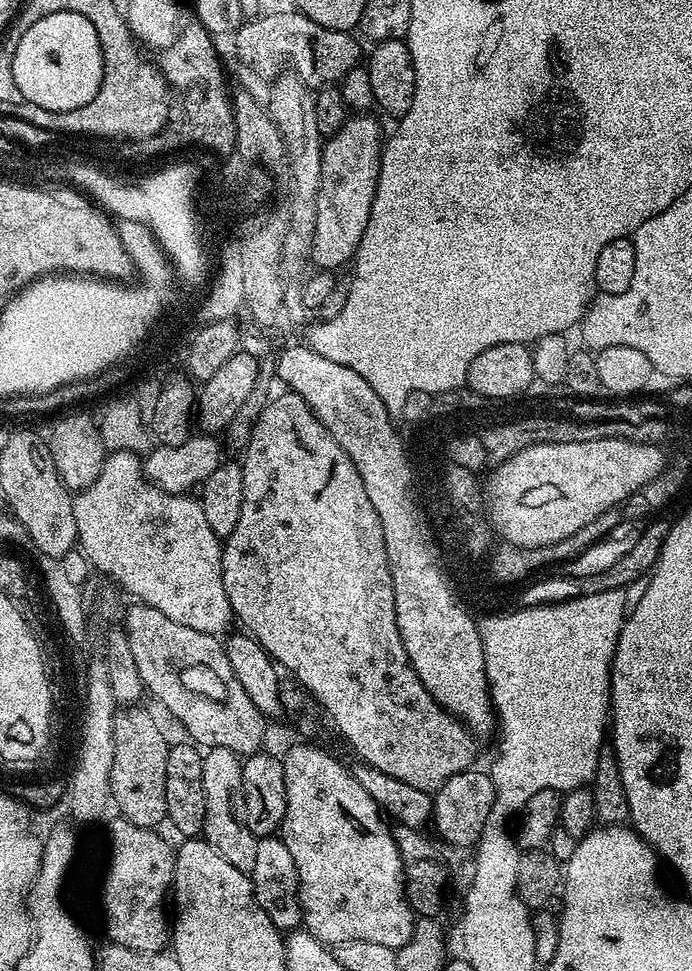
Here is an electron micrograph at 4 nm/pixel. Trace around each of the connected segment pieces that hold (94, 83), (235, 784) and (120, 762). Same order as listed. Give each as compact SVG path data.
M56 13L42 18L42 22L34 22L26 34L15 41L16 49L12 55L12 73L14 84L22 90L25 100L34 106L42 106L45 110L68 111L86 106L97 99L98 86L104 77L104 64L98 34L95 33L87 18L78 13Z
M209 748L203 753L204 761L202 762L202 790L204 791L204 826L202 829L202 839L234 870L242 870L251 873L254 866L254 854L258 851L256 845L257 836L244 824L244 818L241 809L232 801L233 794L239 794L242 790L242 760L237 753L230 751L228 748Z
M132 706L127 710L117 711L114 718L114 766L110 766L110 786L112 787L112 795L110 797L114 808L117 808L119 815L123 819L129 820L134 826L142 826L143 828L156 828L165 823L168 811L166 810L166 758L168 757L168 750L170 747L170 740L164 737L164 732L160 729L160 724L148 712L143 712L143 707Z

